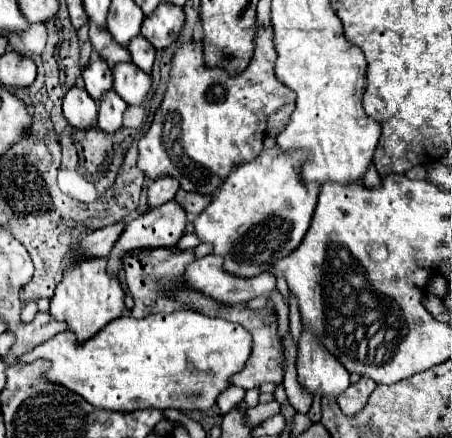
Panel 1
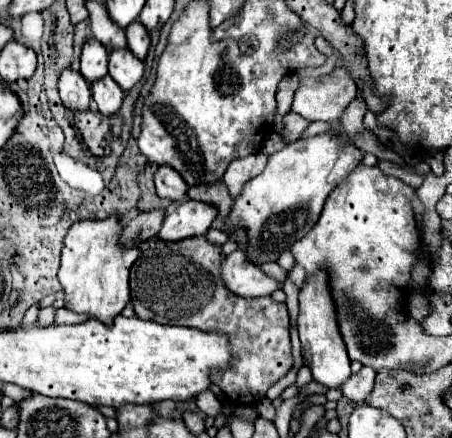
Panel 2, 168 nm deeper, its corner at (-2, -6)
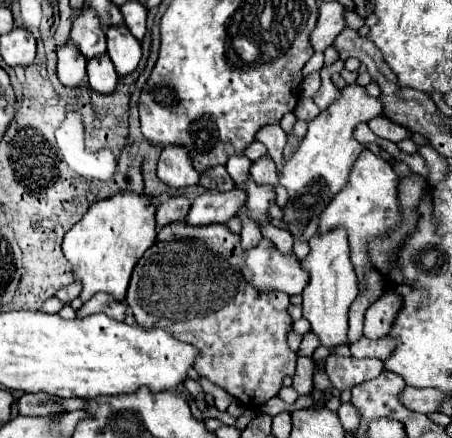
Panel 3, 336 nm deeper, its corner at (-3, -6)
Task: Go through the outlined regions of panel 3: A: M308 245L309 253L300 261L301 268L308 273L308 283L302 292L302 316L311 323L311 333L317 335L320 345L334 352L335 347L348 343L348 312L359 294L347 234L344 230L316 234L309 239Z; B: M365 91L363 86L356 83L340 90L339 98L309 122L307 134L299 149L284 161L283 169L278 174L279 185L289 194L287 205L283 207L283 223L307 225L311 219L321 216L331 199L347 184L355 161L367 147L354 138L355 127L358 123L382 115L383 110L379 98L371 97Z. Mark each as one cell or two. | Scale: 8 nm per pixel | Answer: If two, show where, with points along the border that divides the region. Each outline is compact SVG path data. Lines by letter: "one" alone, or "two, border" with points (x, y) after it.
A: one
B: one

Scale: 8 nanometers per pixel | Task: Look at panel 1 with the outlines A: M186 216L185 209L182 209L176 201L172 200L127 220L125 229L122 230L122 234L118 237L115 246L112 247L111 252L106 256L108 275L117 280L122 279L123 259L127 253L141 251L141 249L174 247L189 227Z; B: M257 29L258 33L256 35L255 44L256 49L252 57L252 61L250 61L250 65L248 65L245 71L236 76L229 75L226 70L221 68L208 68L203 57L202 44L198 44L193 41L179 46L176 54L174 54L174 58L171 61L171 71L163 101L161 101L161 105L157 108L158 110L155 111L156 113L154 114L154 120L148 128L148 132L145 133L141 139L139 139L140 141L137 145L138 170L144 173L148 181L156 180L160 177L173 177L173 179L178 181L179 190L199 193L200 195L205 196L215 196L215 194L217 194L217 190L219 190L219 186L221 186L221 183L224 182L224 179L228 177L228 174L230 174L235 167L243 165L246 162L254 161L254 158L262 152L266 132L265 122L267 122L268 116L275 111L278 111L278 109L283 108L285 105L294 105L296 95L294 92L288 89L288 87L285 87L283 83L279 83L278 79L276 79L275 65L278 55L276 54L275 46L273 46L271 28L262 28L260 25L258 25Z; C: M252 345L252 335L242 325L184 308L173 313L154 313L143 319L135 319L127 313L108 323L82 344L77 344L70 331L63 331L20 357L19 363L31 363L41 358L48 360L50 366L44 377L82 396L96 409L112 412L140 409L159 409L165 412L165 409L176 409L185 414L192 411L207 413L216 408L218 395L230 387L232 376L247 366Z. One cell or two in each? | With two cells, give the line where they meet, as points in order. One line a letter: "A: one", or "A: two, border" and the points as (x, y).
A: one
B: one
C: one

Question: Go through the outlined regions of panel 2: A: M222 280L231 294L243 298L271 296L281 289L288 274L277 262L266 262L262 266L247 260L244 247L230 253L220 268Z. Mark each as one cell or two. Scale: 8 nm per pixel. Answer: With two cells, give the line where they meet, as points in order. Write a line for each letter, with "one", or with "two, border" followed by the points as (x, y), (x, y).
A: two, border (261, 266), (267, 274), (275, 278), (281, 285)

